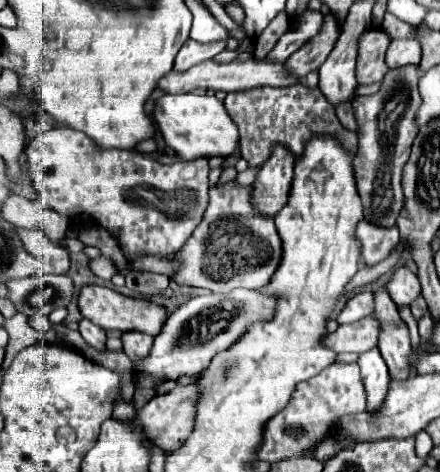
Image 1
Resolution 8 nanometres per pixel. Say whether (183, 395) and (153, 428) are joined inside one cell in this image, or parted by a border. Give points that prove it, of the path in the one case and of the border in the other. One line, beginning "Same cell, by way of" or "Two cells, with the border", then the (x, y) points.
Same cell, by way of (172, 406)

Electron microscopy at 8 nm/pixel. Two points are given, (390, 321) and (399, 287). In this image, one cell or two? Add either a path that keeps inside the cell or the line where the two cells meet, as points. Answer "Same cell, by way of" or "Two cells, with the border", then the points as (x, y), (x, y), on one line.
Two cells, with the border (385, 287), (388, 291), (388, 294), (390, 295), (390, 298), (392, 298), (392, 300), (397, 304), (397, 307), (399, 307)

